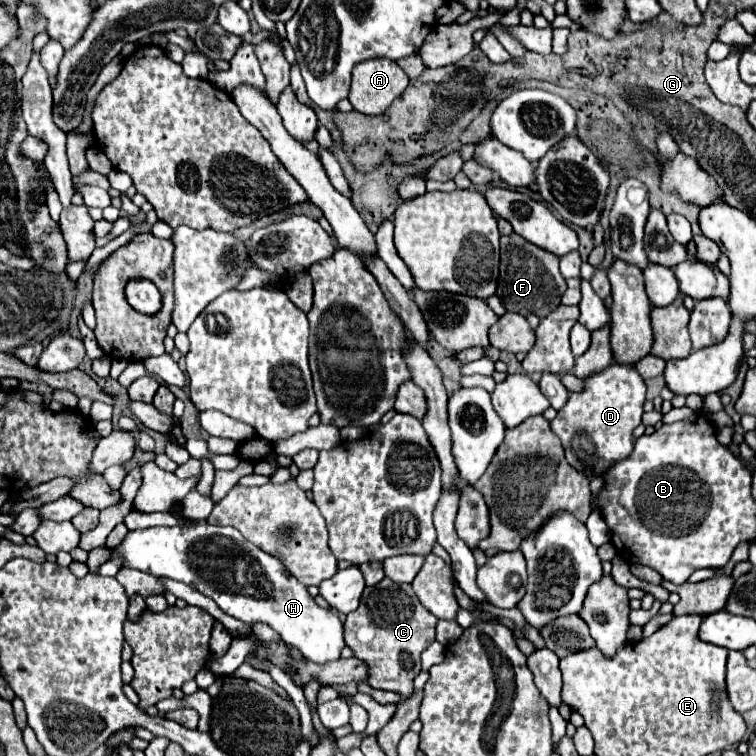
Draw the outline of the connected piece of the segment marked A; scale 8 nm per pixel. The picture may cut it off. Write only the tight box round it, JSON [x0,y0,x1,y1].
[350,57,408,115]

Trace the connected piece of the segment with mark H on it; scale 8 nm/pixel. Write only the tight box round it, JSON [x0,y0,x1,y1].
[112,521,346,663]

